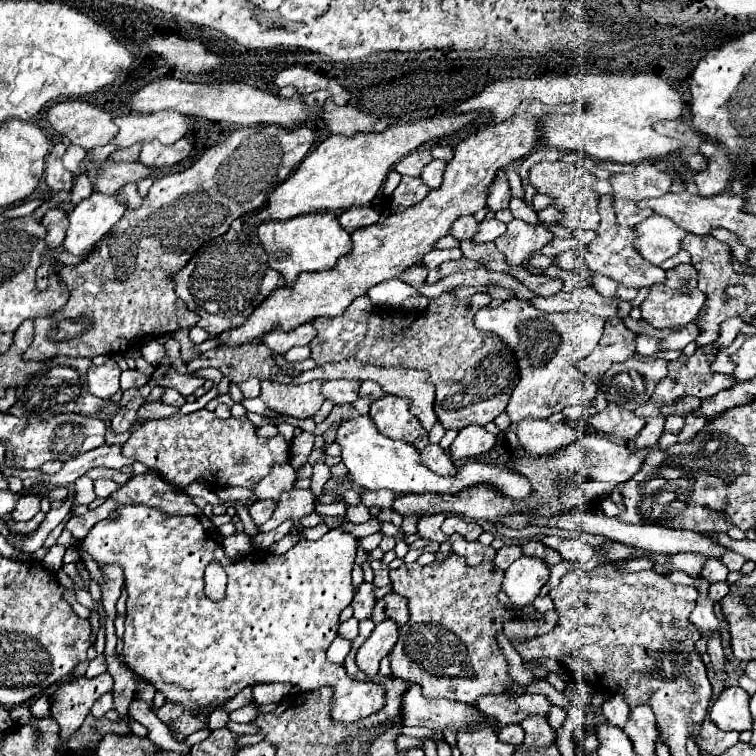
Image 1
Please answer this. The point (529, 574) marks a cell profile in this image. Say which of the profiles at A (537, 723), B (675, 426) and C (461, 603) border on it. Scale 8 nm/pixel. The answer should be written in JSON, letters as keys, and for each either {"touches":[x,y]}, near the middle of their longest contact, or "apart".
{"A":"apart","B":"apart","C":{"touches":[502,579]}}

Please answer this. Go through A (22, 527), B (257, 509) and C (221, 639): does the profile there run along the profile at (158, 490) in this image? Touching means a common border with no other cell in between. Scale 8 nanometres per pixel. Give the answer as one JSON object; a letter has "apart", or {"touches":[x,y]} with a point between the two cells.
{"A":"apart","B":"apart","C":{"touches":[157,510]}}

